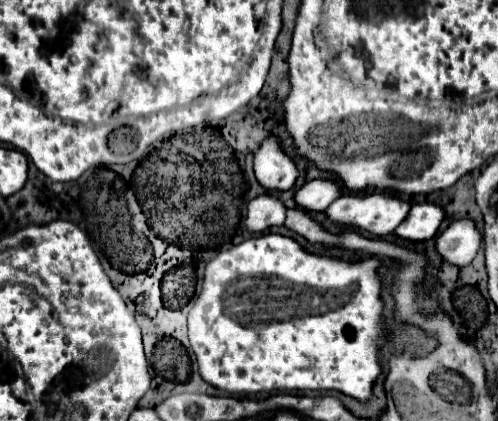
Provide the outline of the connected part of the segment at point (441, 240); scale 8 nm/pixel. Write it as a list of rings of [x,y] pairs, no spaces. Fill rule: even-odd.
[[[470,218],[452,222],[436,240],[436,250],[454,266],[466,266],[482,246],[482,230]]]

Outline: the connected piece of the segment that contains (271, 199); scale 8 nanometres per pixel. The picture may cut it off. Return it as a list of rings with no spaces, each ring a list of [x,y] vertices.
[[[262,194],[250,200],[246,226],[250,232],[264,232],[270,226],[282,226],[286,218],[286,206],[274,194]]]

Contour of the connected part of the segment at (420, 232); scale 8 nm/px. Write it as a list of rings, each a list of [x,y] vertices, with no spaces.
[[[422,202],[422,204],[414,204],[406,216],[406,220],[396,228],[396,236],[406,238],[406,240],[428,240],[436,234],[438,226],[442,224],[446,212],[444,208],[430,204],[430,202]]]

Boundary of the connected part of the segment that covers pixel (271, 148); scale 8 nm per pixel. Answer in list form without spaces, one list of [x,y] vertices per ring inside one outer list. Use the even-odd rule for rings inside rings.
[[[268,136],[254,156],[254,174],[258,182],[268,190],[288,190],[298,178],[298,168],[284,152],[284,144],[278,136]]]

